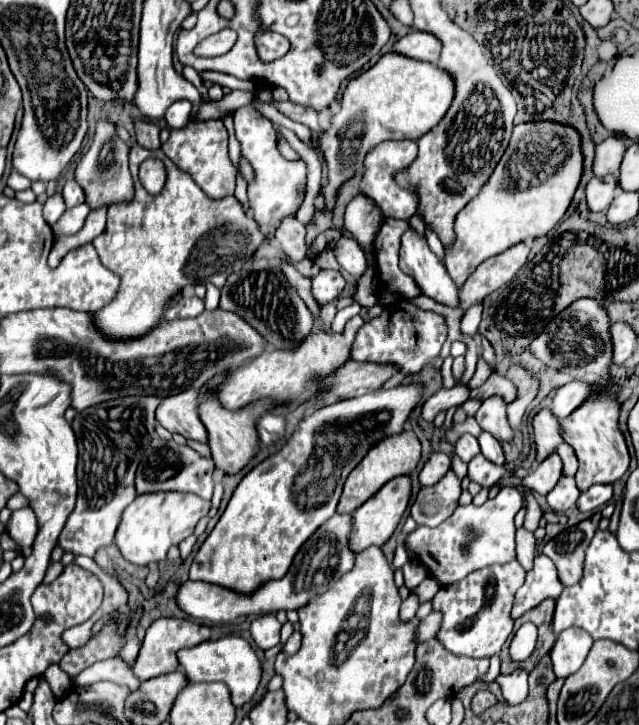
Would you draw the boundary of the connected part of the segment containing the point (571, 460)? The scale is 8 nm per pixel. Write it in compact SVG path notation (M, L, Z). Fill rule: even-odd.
M559 444L557 454L561 456L561 462L563 462L563 476L575 476L575 472L577 472L575 452L567 444Z

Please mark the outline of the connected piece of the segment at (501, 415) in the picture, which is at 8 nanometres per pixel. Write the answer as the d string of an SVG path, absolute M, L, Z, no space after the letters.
M491 396L483 400L481 408L475 414L475 420L481 426L481 430L493 434L497 440L513 438L513 430L509 428L507 414L505 414L505 402L501 396Z

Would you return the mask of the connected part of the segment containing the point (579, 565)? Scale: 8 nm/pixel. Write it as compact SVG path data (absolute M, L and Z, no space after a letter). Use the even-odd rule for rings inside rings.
M595 512L591 518L579 522L577 526L565 528L561 534L557 534L553 540L549 540L543 548L543 554L547 554L553 564L557 566L559 580L565 586L573 586L583 576L583 560L585 550L597 532L601 514Z

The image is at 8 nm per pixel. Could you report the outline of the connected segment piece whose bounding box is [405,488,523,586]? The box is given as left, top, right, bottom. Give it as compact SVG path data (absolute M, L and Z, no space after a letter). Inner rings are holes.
M503 488L499 494L491 500L487 500L483 506L459 506L453 516L449 516L443 524L437 528L419 526L415 532L407 538L407 548L413 550L429 568L431 578L435 578L441 586L453 584L467 574L481 570L491 564L505 564L515 560L515 524L513 518L523 506L523 494L517 488ZM467 544L469 552L463 554L461 546Z

